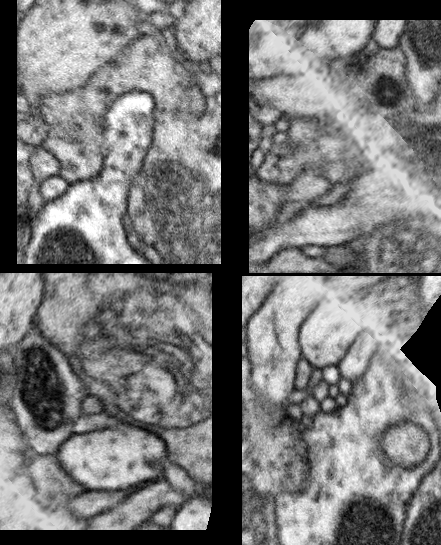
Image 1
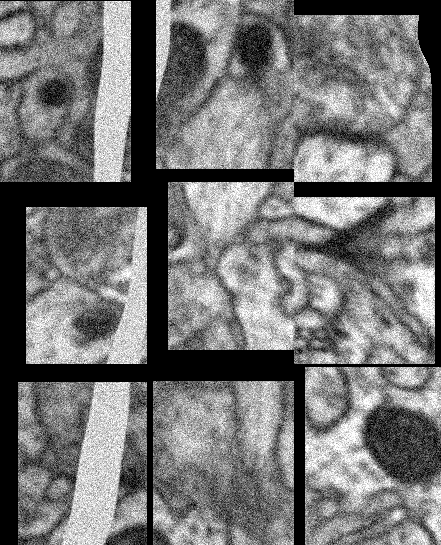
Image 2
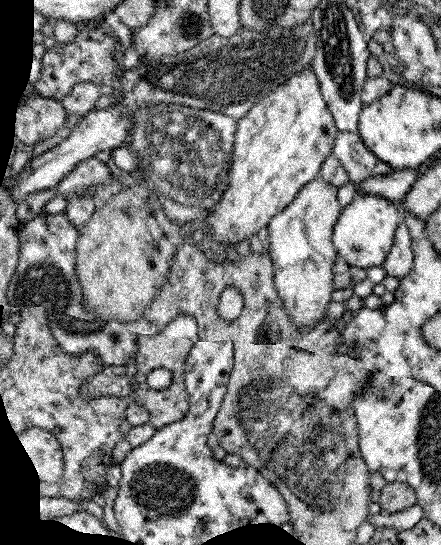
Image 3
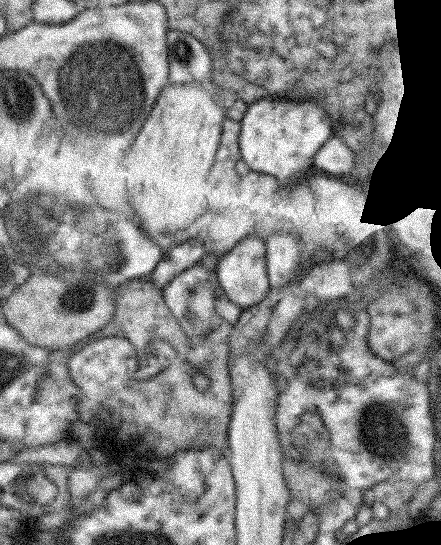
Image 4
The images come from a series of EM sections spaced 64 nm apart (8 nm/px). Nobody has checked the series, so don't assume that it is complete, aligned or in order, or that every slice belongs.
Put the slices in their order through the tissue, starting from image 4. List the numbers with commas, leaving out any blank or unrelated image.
4, 2, 3, 1

